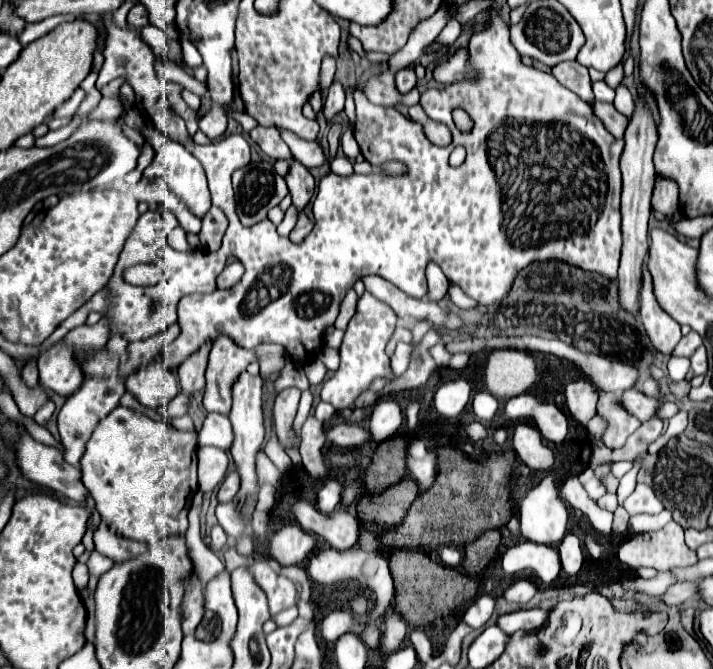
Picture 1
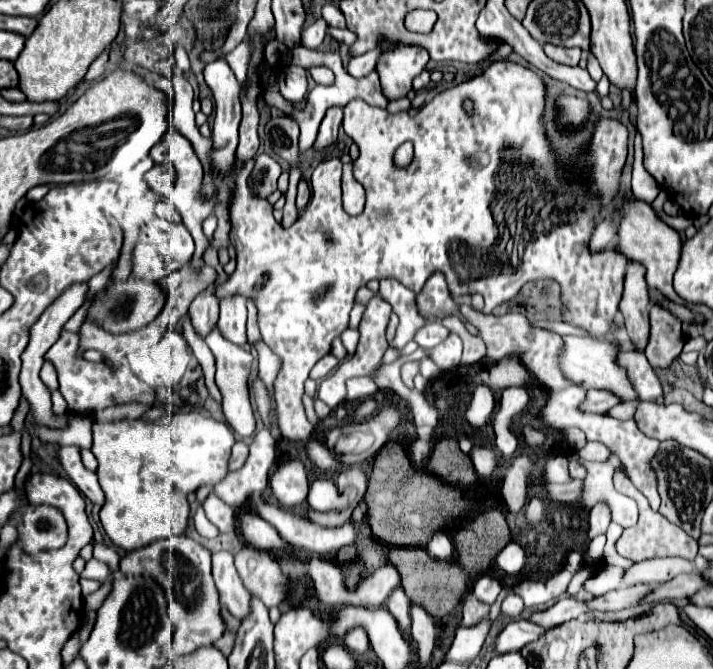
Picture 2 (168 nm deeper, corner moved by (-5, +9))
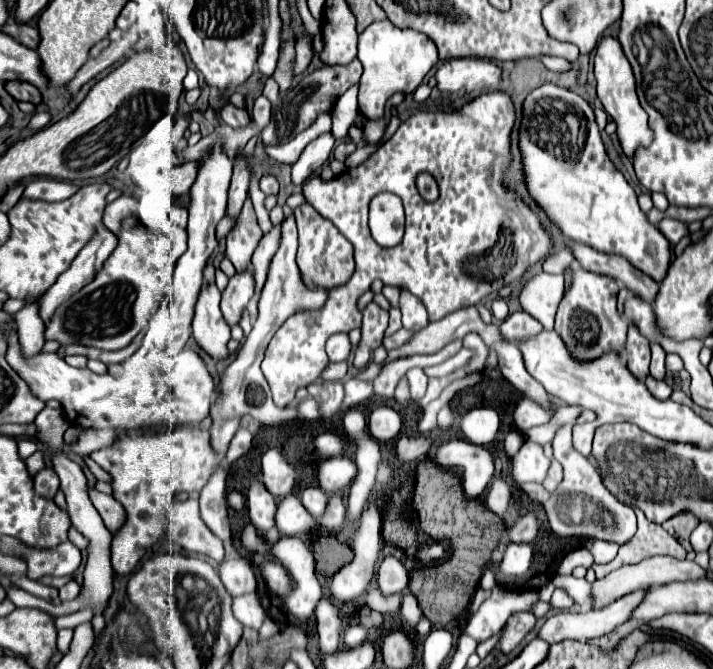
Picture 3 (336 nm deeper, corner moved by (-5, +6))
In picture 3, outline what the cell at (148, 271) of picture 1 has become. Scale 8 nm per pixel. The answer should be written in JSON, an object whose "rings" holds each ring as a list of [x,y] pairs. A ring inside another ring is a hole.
{"rings":[[[126,218],[122,222],[120,234],[118,234],[118,246],[108,256],[100,272],[94,276],[90,284],[86,284],[82,290],[72,294],[68,300],[64,300],[56,312],[52,314],[50,322],[46,322],[46,340],[56,340],[62,346],[68,344],[82,344],[82,346],[94,346],[100,350],[122,350],[132,342],[132,338],[146,328],[150,316],[154,310],[158,310],[160,302],[172,294],[172,276],[176,270],[178,258],[186,252],[186,230],[178,226],[170,226],[166,230],[150,230],[144,226],[138,218]]]}

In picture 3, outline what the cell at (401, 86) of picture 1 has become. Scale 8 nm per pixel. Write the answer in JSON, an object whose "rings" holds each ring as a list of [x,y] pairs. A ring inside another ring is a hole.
{"rings":[[[390,20],[370,24],[358,38],[358,60],[364,66],[358,88],[358,110],[368,120],[380,120],[384,114],[386,100],[396,94],[414,92],[430,68],[438,62],[436,44],[426,34],[416,30],[402,30]]]}

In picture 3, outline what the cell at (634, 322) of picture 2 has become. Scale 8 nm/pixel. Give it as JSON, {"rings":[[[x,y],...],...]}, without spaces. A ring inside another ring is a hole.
{"rings":[[[634,326],[628,328],[628,340],[626,340],[626,366],[634,374],[636,380],[644,382],[648,378],[648,364],[650,364],[650,344],[648,340],[634,330]]]}

